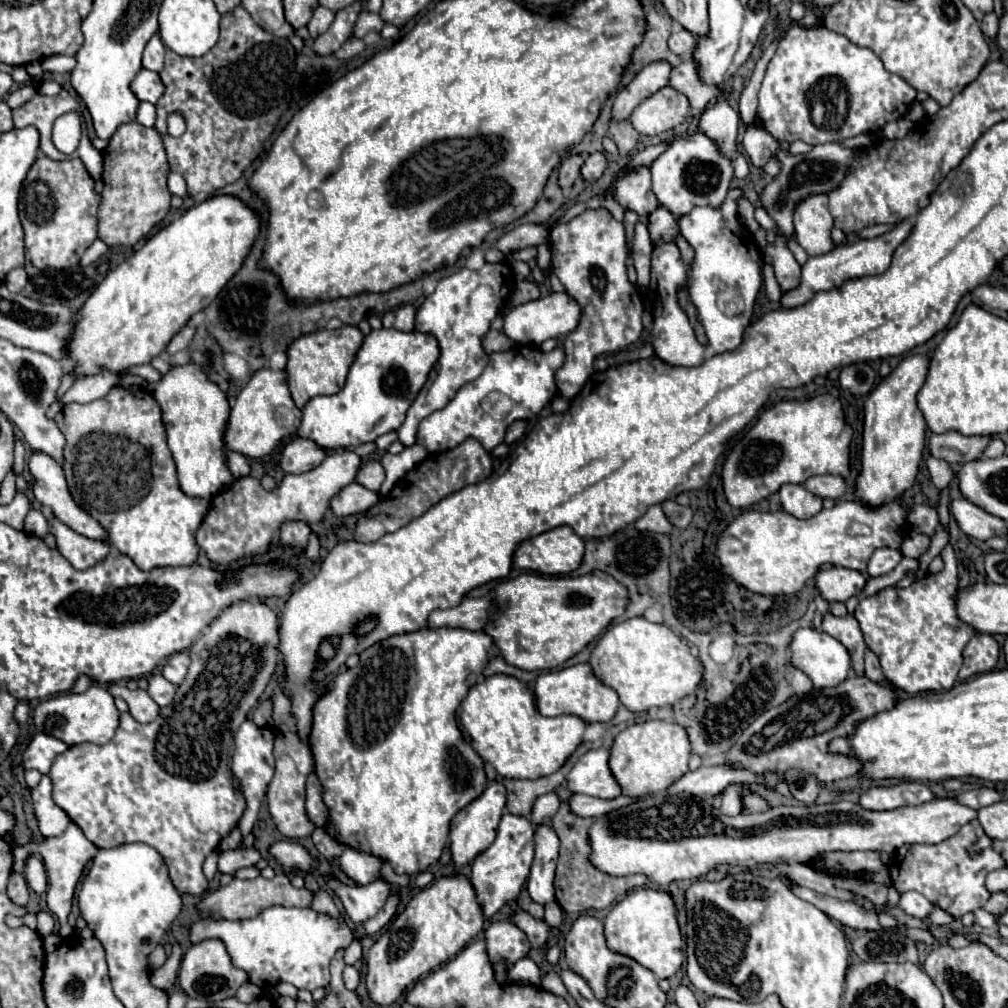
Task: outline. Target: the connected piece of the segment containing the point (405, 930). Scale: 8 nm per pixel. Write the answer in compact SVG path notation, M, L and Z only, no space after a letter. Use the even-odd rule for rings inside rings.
M444 876L430 884L428 888L420 890L396 916L396 920L388 926L388 930L378 938L378 942L368 952L368 974L366 974L366 986L370 992L370 998L376 1004L392 1004L408 984L416 982L422 974L428 974L430 970L438 968L442 962L454 958L480 930L484 928L484 912L476 898L476 892L472 888L472 882L462 876Z

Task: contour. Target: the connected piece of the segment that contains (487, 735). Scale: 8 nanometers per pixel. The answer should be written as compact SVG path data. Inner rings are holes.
M496 674L474 688L462 700L458 720L472 740L474 750L504 778L542 778L558 772L580 746L586 722L580 716L546 718L534 704L534 692L514 676Z

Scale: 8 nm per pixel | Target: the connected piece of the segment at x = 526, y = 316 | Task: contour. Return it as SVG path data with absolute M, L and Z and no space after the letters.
M554 292L550 296L520 304L516 308L508 308L504 312L504 332L510 340L526 346L540 346L548 338L566 336L568 332L576 330L578 322L582 318L582 308L568 292Z

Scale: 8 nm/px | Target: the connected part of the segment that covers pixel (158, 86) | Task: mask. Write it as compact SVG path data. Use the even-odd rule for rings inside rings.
M142 68L142 70L136 74L136 78L134 78L132 84L130 84L130 90L134 92L134 96L136 96L138 100L146 100L146 102L150 102L150 104L156 104L158 98L162 96L162 92L164 92L160 76L158 76L156 72L146 70L146 68Z

